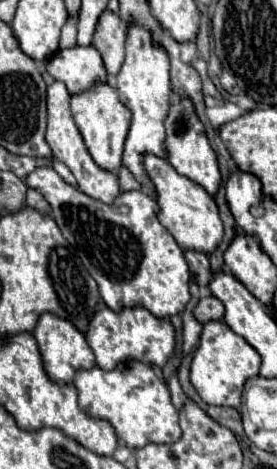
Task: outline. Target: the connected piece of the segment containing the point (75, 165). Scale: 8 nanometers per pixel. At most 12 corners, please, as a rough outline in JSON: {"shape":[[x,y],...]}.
{"shape":[[62,82],[48,86],[46,142],[78,188],[110,204],[118,172],[88,154]]}

